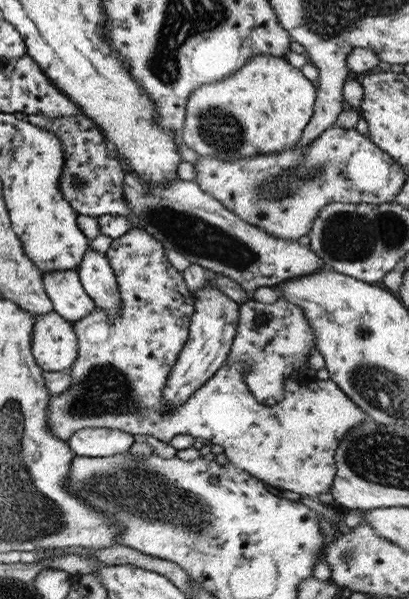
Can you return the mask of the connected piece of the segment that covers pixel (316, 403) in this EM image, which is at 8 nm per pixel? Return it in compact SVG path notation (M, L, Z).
M129 229L121 237L116 237L111 240L110 246L104 253L105 257L109 260L109 265L114 271L116 277L116 284L120 295L120 308L119 313L114 317L110 318L102 309L97 306L93 308L92 312L89 312L87 316L82 317L80 320L71 323L72 330L74 331L77 340L77 355L75 361L73 361L71 367L68 369L71 376L71 383L64 392L59 395L50 396L46 415L46 424L50 429L50 432L61 441L67 441L70 435L73 435L78 429L85 427L105 427L109 429L118 429L131 435L151 435L163 443L167 443L174 435L190 435L191 437L202 437L211 444L221 445L226 458L233 465L238 468L244 469L247 473L250 473L255 479L265 482L271 490L278 488L285 491L293 491L298 493L300 496L307 495L309 497L316 497L319 493L328 492L332 479L334 478L336 467L334 464L334 451L337 449L338 443L342 440L345 432L355 427L364 421L367 415L361 411L339 388L336 383L333 383L329 378L325 380L313 379L309 383L301 383L297 379L287 378L284 381L284 398L278 401L272 406L262 406L256 402L256 399L251 395L248 387L245 385L243 376L245 367L241 363L223 363L220 369L217 369L215 373L202 383L193 393L188 397L187 400L183 401L182 404L168 408L162 400L162 389L165 385L166 377L169 375L171 368L173 368L173 362L177 360L177 356L181 351L182 345L188 338L188 323L193 313L192 303L194 300L193 293L191 293L186 286L185 280L182 278L182 273L175 270L167 258L163 254L164 249L162 243L159 243L154 237L151 237L145 231L141 229Z

